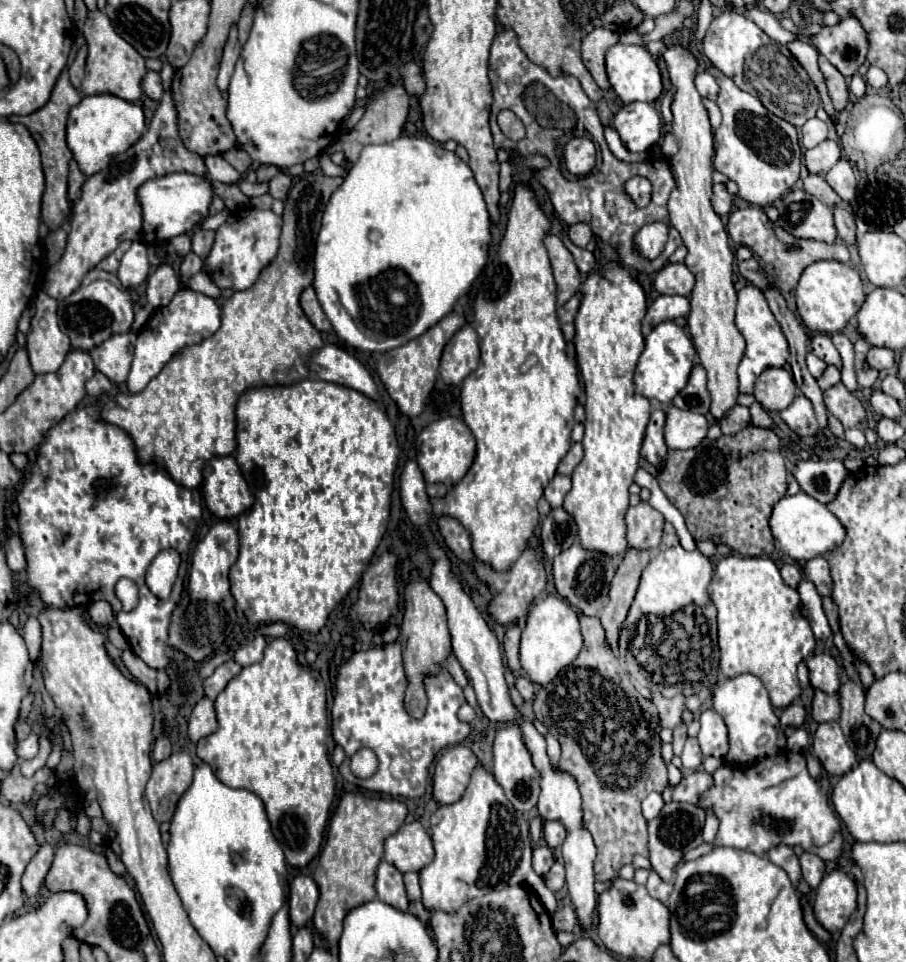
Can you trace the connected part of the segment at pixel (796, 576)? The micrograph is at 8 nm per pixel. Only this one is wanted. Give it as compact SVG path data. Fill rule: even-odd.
M785 564L785 566L781 568L781 576L783 576L785 584L789 584L791 588L795 588L795 586L797 586L797 584L803 580L801 570L799 570L797 566L793 566L793 564Z

